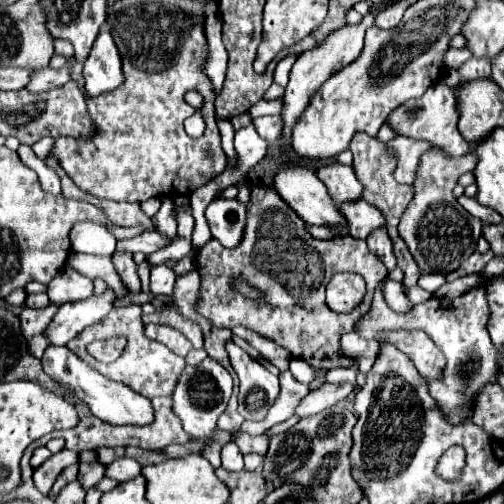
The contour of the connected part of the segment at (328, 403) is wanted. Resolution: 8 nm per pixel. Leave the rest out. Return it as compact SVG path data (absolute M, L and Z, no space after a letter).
M323 384L319 390L315 392L309 392L301 402L299 406L295 408L295 416L301 420L301 418L309 418L309 416L315 416L327 408L331 408L333 404L337 404L339 400L347 398L349 394L353 392L353 386L351 384Z

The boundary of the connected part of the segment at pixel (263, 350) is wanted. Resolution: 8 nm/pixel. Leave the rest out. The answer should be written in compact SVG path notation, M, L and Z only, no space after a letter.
M243 326L235 328L233 334L245 338L245 340L253 346L257 352L263 354L263 356L265 356L271 364L275 364L279 370L287 370L289 360L291 360L291 352L287 352L287 348L275 344L273 340L265 340L265 338L259 336L256 332L243 328Z

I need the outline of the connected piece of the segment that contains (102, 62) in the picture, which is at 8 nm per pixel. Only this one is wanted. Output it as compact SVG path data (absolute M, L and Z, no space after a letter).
M99 32L87 60L83 66L85 94L99 96L123 82L123 72L119 64L119 52L109 32Z

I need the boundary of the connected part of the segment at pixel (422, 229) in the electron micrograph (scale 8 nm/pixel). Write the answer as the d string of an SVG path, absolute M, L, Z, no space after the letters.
M425 152L417 166L417 176L413 182L415 196L399 222L399 236L405 240L409 252L423 272L449 274L467 260L477 246L481 236L481 220L467 214L465 208L453 196L459 174L471 172L475 168L477 156L467 154L455 160L447 160L443 152Z

